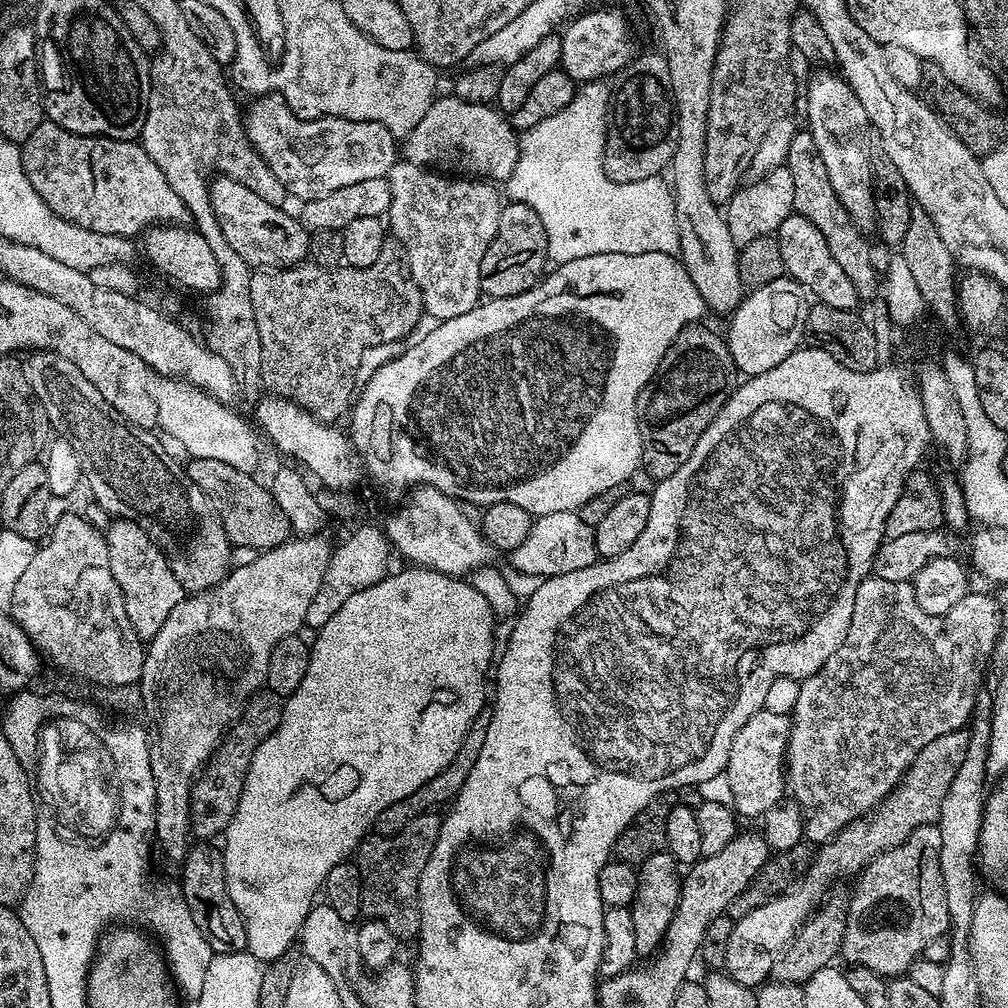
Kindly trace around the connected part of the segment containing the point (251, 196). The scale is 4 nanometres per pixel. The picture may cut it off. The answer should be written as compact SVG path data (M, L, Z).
M217 175L209 183L208 193L218 226L222 234L226 234L226 242L230 242L230 250L235 250L238 258L242 258L249 268L292 268L308 260L310 233L297 217L284 211L281 205L265 202L263 198L258 198L258 194L254 194L254 190L250 190L250 186L242 186L242 182L222 175Z

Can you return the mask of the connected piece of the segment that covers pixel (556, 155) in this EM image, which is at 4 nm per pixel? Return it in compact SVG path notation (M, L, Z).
M588 82L575 98L558 114L538 122L519 137L518 162L506 181L509 201L525 204L542 218L548 239L548 259L553 265L574 262L574 258L590 258L590 254L666 254L676 256L680 250L676 207L669 181L664 178L639 180L623 184L614 182L598 162L598 146L608 136L610 88L604 82Z

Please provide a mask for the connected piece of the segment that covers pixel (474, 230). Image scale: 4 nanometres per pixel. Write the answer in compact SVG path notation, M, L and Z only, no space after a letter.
M398 162L387 174L390 182L390 210L386 214L386 224L391 235L406 250L410 262L410 274L422 290L424 311L434 314L439 320L458 318L481 303L480 275L482 258L498 234L498 218L502 207L502 196L496 193L497 185L479 178L457 178L440 170L433 170L423 164Z

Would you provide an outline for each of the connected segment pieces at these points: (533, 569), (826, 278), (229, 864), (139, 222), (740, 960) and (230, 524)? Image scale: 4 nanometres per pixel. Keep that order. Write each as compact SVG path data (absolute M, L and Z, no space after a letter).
M579 511L535 517L530 534L526 534L526 542L510 553L513 566L535 578L570 574L570 570L582 570L596 563L597 559L595 531L582 522Z
M793 214L786 218L786 222L782 222L774 235L782 250L785 273L797 280L819 303L834 306L838 310L853 310L861 303L850 278L846 278L842 266L838 266L834 254L830 254L830 246L826 246L826 238L822 238L814 222Z
M408 566L405 572L395 572L385 576L382 582L366 586L366 590L358 590L358 594L346 598L330 622L326 622L326 626L315 633L316 641L313 639L310 644L312 657L310 666L306 666L306 678L302 678L302 686L298 686L294 695L284 700L282 722L274 734L270 734L270 738L266 738L262 746L254 750L254 758L242 786L242 798L238 798L238 810L234 810L234 818L230 818L230 826L224 831L222 851L226 866L226 886L230 890L230 898L234 898L234 906L238 906L244 919L248 939L246 950L261 962L277 960L289 952L292 943L297 943L303 920L321 895L326 874L330 874L334 866L345 863L355 853L360 847L360 841L373 831L378 814L382 814L386 806L402 802L402 798L410 798L418 786L430 782L434 774L442 774L442 770L454 762L454 754L458 754L474 718L486 706L484 675L487 672L489 675L494 664L492 635L498 624L490 602L478 594L471 582L458 576L447 576L432 568L419 566Z
M45 118L20 144L20 157L26 178L34 190L38 190L38 198L54 210L66 222L74 226L82 226L86 230L94 230L98 234L118 234L136 238L145 230L156 226L180 226L189 219L186 206L178 194L174 194L174 186L166 182L166 174L158 170L154 158L146 154L144 145L136 140L111 140L105 136L79 136L52 120Z
M967 731L951 732L934 738L934 742L928 743L918 753L918 758L914 758L906 774L896 783L895 790L887 798L867 816L845 826L833 840L819 845L805 876L801 876L787 892L758 906L758 910L750 910L746 918L735 921L730 942L726 946L724 968L727 975L733 976L738 983L750 989L763 985L771 977L772 968L788 949L790 941L829 895L828 887L831 884L859 877L875 856L898 846L918 826L937 823L942 810L942 798L946 798L946 790L950 790L950 782L954 782L958 766L966 762L967 749Z
M191 458L187 463L188 480L194 482L194 486L198 486L198 490L202 490L202 494L206 494L206 498L210 498L222 513L229 544L267 550L285 544L293 535L282 506L274 502L271 491L265 485L263 488L253 473L234 470L234 466L218 462L215 458Z

